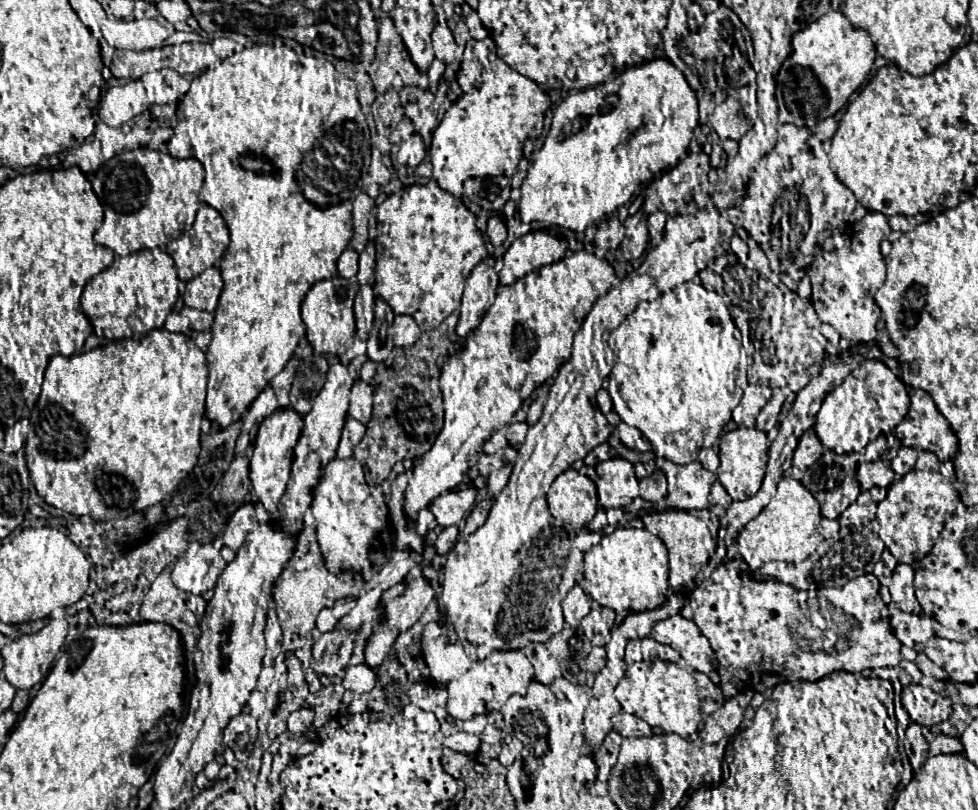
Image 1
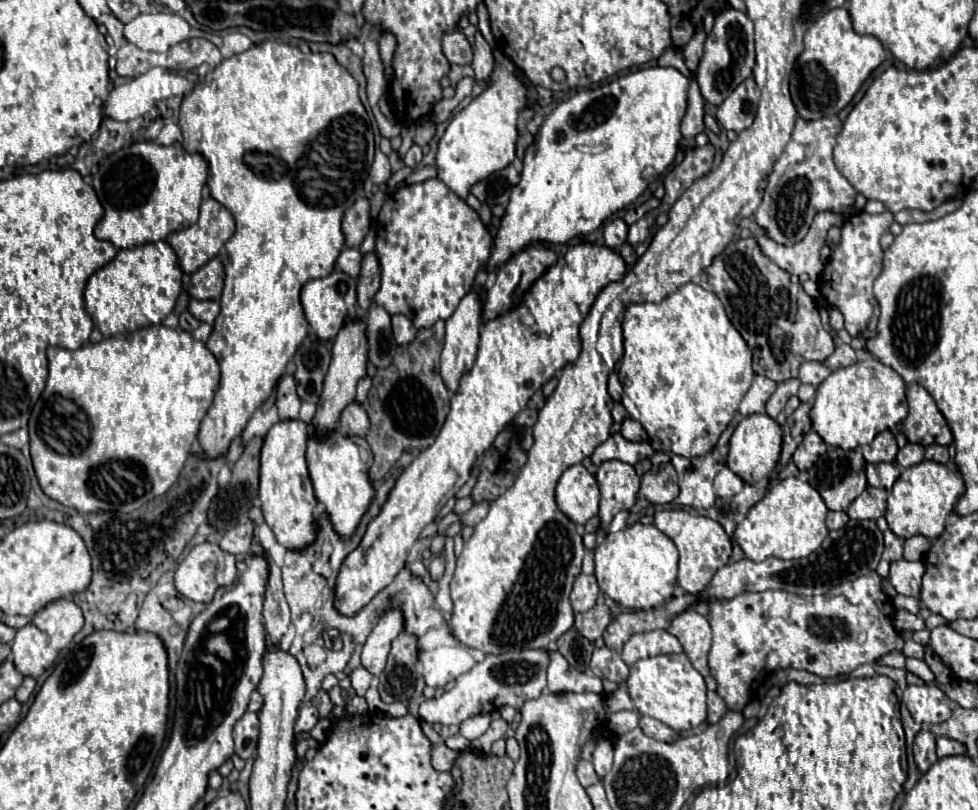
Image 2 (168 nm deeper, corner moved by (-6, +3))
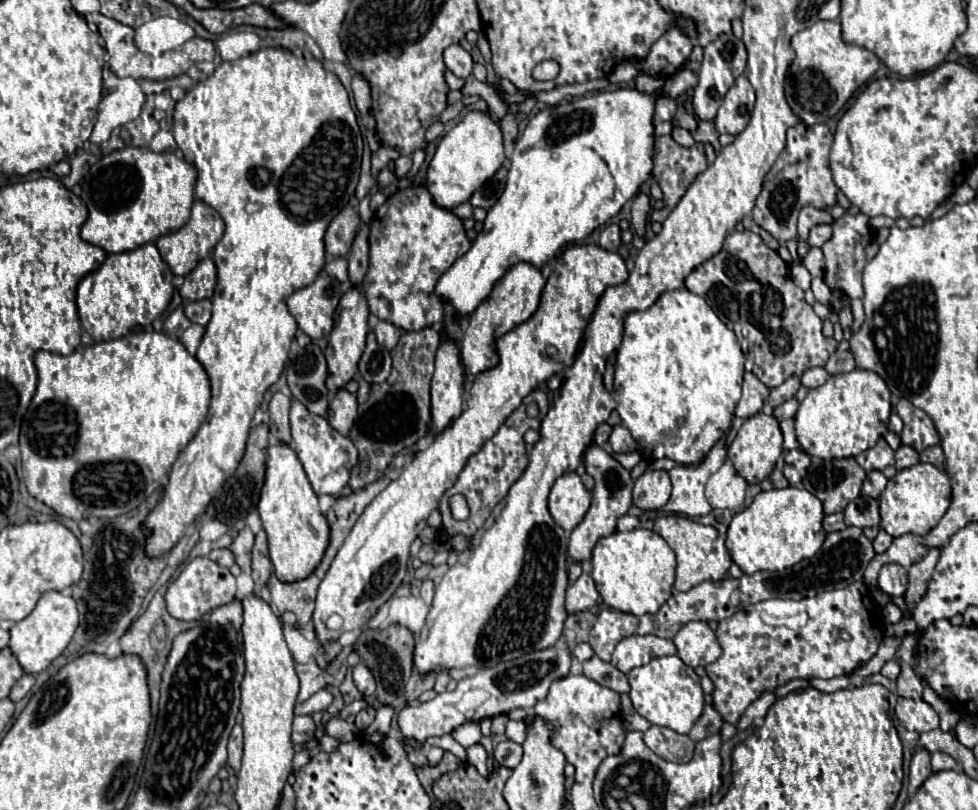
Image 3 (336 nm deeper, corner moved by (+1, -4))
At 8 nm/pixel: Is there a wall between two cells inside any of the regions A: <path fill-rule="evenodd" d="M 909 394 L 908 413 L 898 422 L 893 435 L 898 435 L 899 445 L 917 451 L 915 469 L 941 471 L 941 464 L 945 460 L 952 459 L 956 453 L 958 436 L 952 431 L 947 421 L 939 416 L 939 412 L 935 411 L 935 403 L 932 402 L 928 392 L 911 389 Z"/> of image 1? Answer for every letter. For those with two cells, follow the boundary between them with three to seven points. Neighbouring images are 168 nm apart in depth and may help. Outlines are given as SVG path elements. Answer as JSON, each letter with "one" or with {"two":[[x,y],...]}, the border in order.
{"A":{"two":[[917,451],[920,449],[930,450],[942,462]]}}

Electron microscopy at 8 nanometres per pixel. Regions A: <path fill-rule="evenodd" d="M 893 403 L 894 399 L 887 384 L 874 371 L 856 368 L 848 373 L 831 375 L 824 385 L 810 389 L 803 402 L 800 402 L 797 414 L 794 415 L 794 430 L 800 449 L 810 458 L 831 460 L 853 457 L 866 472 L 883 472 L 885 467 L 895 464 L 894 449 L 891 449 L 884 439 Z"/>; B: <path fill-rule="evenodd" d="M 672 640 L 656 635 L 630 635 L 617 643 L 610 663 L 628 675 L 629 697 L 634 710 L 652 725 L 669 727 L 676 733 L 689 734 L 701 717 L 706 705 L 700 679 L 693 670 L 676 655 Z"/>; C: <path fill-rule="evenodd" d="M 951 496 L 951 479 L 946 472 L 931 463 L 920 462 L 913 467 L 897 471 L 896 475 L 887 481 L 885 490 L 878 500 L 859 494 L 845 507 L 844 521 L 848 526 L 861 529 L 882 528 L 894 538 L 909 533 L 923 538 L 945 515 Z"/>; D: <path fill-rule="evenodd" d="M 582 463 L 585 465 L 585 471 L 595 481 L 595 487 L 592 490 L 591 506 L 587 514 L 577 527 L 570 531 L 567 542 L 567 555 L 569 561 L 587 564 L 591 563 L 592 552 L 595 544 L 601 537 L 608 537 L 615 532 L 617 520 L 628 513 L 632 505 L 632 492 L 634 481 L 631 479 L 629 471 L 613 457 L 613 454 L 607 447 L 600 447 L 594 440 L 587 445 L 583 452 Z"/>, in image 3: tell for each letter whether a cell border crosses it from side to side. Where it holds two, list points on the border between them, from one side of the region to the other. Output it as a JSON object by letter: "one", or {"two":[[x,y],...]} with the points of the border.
{"A":{"two":[[883,438],[881,437],[874,445],[854,457]]},"B":{"two":[[675,655],[654,656],[644,664],[631,668],[626,673]]},"C":{"two":[[878,499],[879,513],[880,527]]},"D":"one"}

